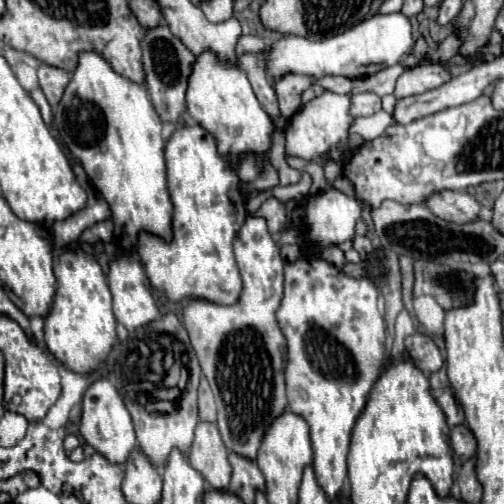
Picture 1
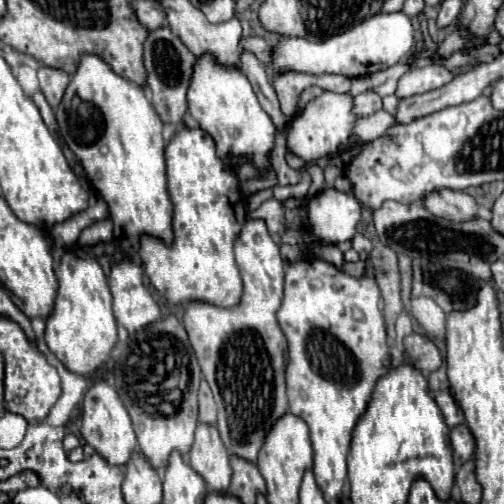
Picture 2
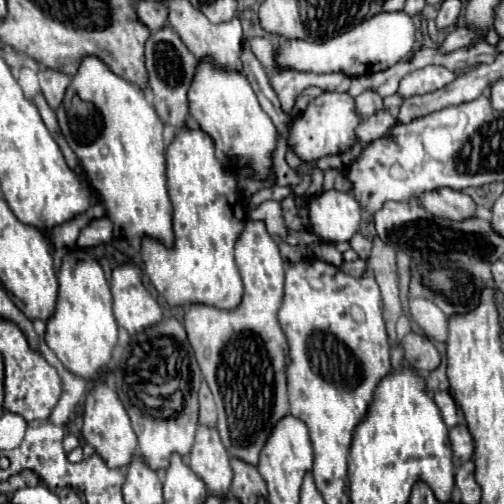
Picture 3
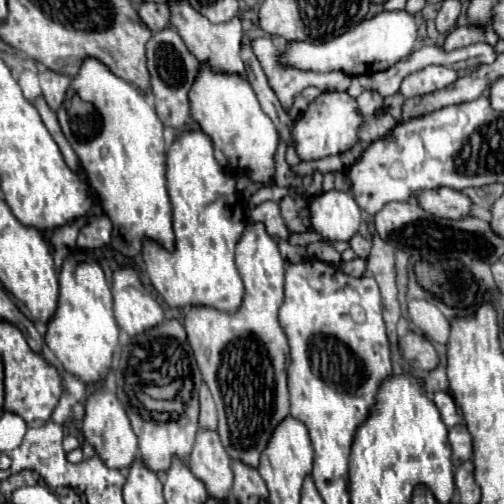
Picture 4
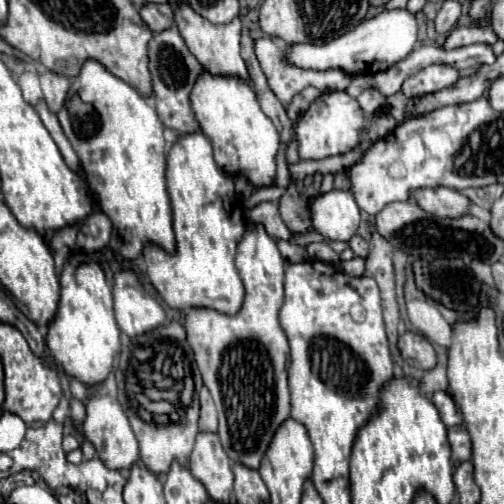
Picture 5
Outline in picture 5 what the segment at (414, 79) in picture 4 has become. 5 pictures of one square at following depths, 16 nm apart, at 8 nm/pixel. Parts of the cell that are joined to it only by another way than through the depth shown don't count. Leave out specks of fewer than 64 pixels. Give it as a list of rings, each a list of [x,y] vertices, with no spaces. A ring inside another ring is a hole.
[[[434,64],[434,66],[428,66],[424,70],[420,70],[418,74],[414,74],[412,78],[408,78],[404,84],[402,84],[402,92],[408,96],[408,98],[414,98],[414,96],[424,96],[424,94],[432,94],[432,92],[438,92],[442,88],[448,88],[452,84],[456,84],[456,80],[460,80],[460,72],[456,68],[450,68],[450,66],[442,66],[442,64]]]

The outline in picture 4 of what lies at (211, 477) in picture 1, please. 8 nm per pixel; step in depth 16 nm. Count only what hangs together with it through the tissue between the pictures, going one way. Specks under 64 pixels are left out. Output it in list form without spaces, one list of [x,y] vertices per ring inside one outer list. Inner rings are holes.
[[[198,430],[196,444],[188,458],[188,466],[192,474],[204,482],[210,498],[216,498],[220,502],[230,500],[234,476],[230,468],[230,458],[220,444],[218,432]]]

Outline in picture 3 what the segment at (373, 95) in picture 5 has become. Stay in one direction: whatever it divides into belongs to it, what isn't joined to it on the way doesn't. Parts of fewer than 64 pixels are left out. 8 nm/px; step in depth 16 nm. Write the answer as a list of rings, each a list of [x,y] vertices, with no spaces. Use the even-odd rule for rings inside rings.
[[[366,90],[360,96],[356,96],[356,110],[360,116],[372,116],[378,110],[382,110],[382,96],[374,90]]]

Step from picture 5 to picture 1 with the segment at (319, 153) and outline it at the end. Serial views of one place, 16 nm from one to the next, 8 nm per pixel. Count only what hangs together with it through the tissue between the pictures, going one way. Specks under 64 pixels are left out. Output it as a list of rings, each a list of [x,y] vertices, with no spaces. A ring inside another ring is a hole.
[[[324,92],[322,96],[310,100],[300,112],[292,116],[290,124],[286,126],[286,154],[292,154],[304,160],[318,160],[324,154],[336,150],[340,142],[348,140],[352,122],[354,122],[354,116],[350,114],[350,96]]]

